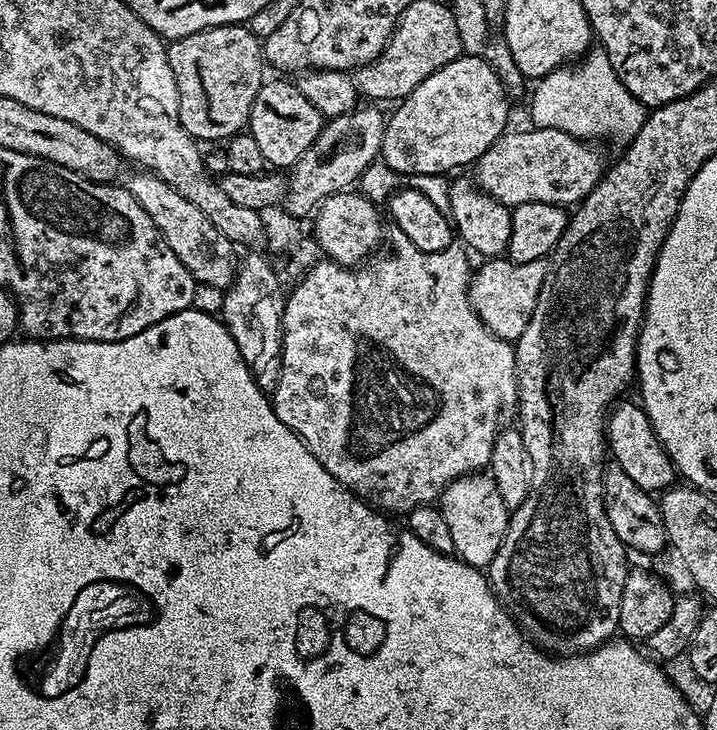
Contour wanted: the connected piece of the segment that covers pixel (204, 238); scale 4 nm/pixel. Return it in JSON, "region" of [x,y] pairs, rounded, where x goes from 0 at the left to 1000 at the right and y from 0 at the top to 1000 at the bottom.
{"region":[[[205,233],[192,236],[191,241],[176,248],[180,266],[204,288],[204,293],[209,293],[229,330],[243,348],[248,348],[254,364],[262,367],[275,390],[308,397],[322,395],[332,366],[331,341],[324,330],[310,321],[310,315],[304,315],[304,310],[298,310],[298,304],[293,304],[293,299],[287,299],[282,286],[271,282],[271,277],[259,277],[259,271],[254,271],[254,266],[248,266],[248,260],[237,256],[223,241]]]}

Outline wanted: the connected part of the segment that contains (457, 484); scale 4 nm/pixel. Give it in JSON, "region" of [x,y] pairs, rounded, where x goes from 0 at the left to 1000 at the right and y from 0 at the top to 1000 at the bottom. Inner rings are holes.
{"region":[[[681,649],[640,652],[612,682],[611,695],[621,707],[633,742],[633,758],[657,778],[679,779],[697,751],[704,749],[711,697],[700,688],[695,666]]]}

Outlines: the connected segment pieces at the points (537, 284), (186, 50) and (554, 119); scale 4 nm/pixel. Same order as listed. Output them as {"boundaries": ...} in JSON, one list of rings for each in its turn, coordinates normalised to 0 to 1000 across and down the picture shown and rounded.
{"boundaries":[[[[681,353],[671,362],[675,363],[671,367],[665,366],[660,371],[658,386],[653,392],[656,414],[661,419],[667,436],[672,436],[672,441],[690,460],[710,468],[718,468],[724,466],[728,452],[734,452],[734,447],[745,430],[745,419],[750,414],[750,403],[756,397],[759,382],[767,366],[766,358],[757,353],[720,362],[718,358],[710,353]]],[[[325,30],[303,38],[289,38],[286,44],[265,47],[257,55],[241,55],[237,60],[237,81],[240,95],[252,100],[268,86],[279,103],[279,115],[285,119],[285,132],[290,136],[290,159],[301,171],[266,171],[269,186],[283,189],[291,186],[296,192],[317,193],[325,185],[322,170],[347,168],[346,151],[360,129],[365,111],[370,108],[367,93],[371,93],[368,67],[364,51],[354,48],[339,32]]],[[[841,68],[821,70],[808,85],[773,95],[764,104],[755,105],[746,118],[741,168],[750,175],[784,178],[821,195],[845,193],[845,184],[834,184],[845,178],[845,148],[854,148],[856,140],[870,140],[870,130],[876,127]]]]}

